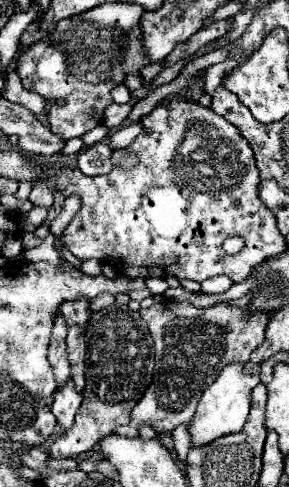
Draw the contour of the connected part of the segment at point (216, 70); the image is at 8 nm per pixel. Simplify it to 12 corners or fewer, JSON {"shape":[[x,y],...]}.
{"shape":[[227,58],[206,70],[204,92],[211,96],[238,60]]}

